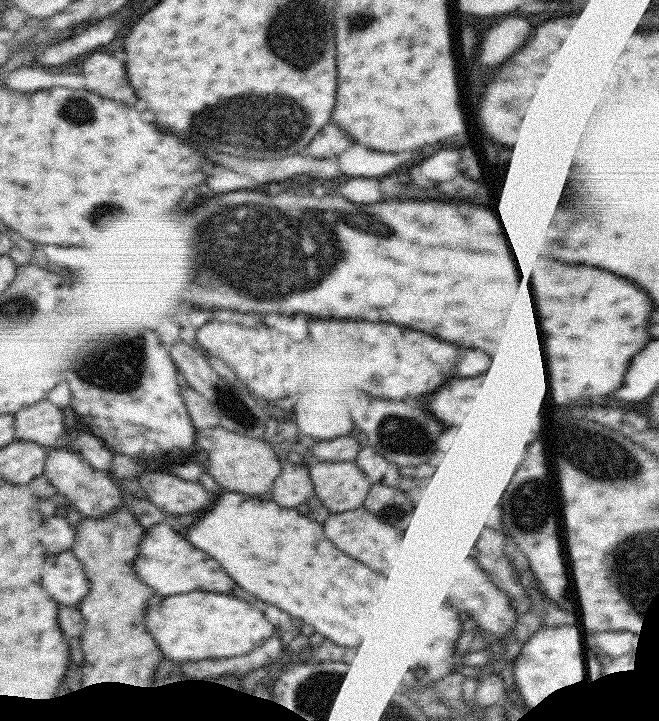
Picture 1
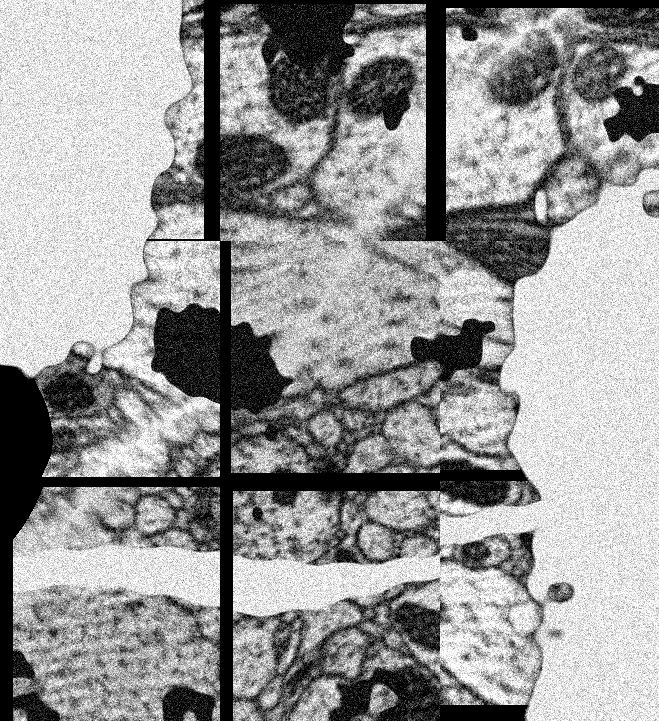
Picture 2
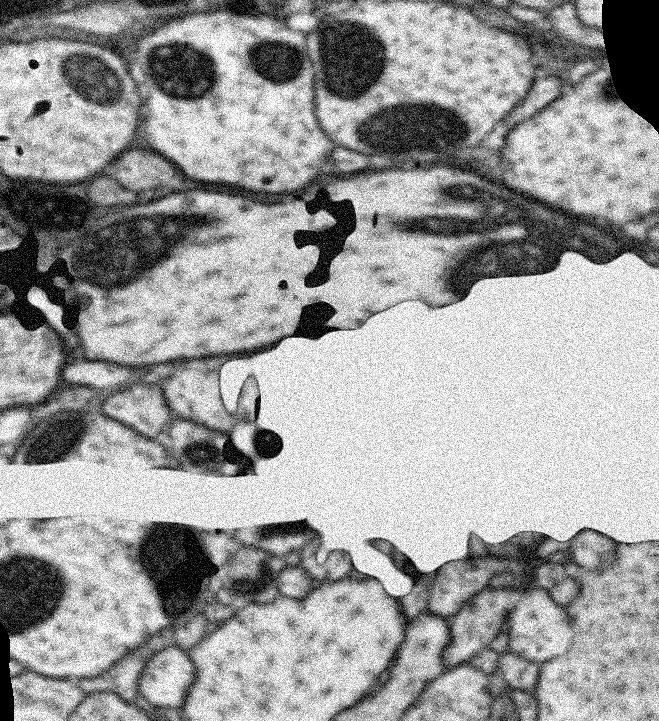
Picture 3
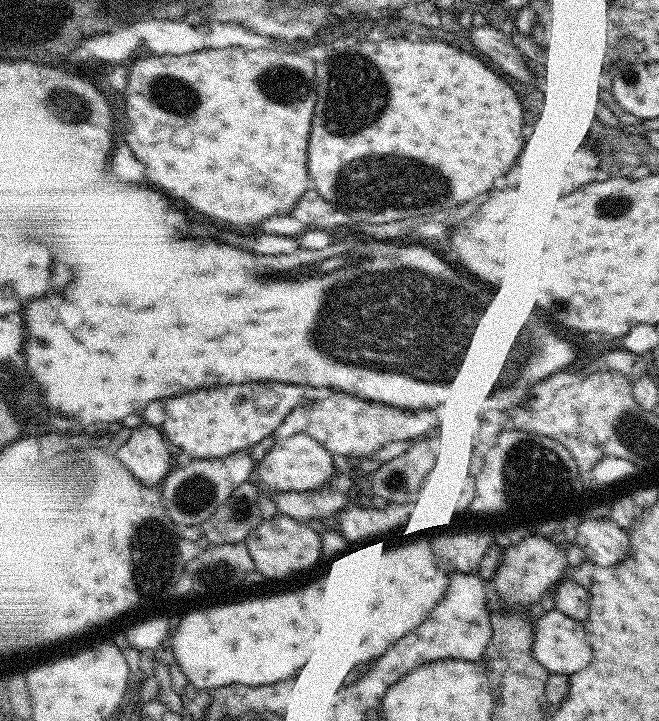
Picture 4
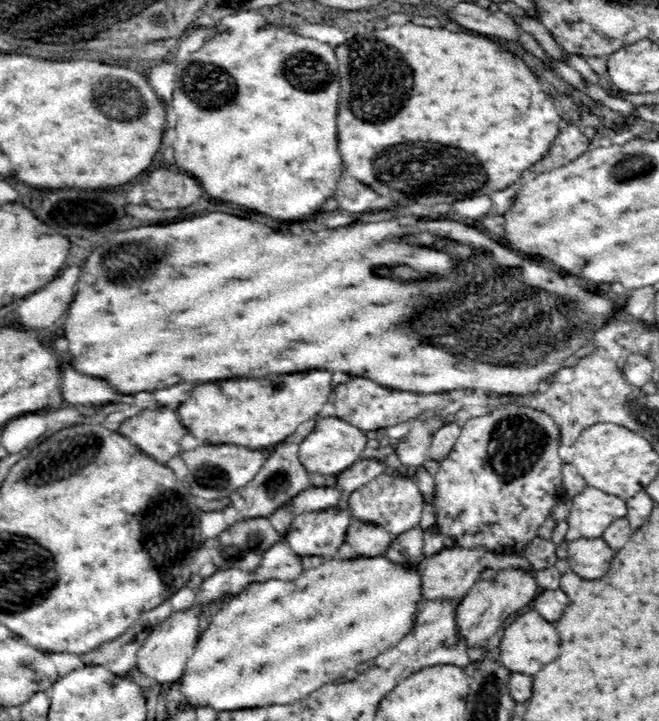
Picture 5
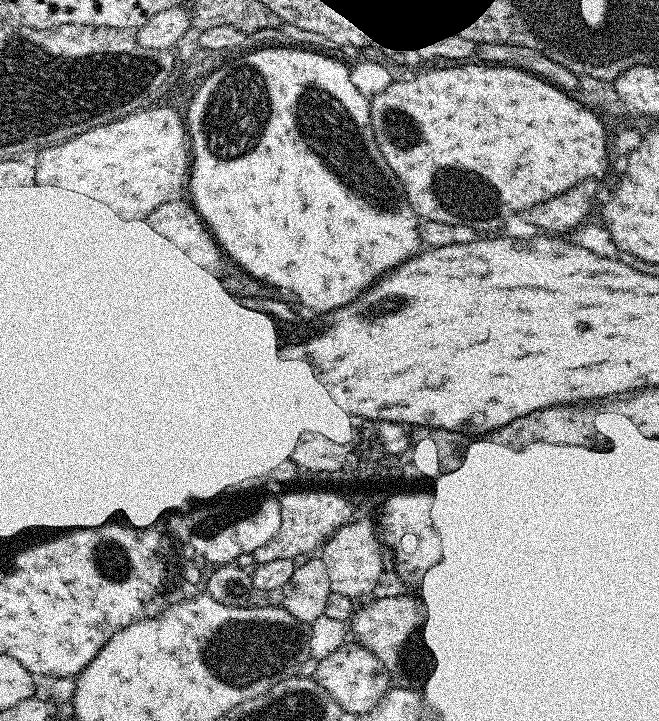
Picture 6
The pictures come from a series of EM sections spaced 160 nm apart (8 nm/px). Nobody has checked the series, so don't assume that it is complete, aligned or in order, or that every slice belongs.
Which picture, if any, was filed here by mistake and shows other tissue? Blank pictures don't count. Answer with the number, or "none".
none

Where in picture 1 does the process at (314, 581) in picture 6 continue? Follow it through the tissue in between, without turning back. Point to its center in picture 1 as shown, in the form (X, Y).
(341, 487)

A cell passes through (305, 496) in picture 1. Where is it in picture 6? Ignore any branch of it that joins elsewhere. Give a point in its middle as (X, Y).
(352, 556)

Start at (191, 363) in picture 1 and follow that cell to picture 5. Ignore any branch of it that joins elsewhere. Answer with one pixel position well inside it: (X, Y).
(414, 449)

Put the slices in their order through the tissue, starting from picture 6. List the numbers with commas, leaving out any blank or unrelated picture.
6, 2, 3, 5, 4, 1

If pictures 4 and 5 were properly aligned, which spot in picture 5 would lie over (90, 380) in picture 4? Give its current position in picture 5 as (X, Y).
(109, 356)

